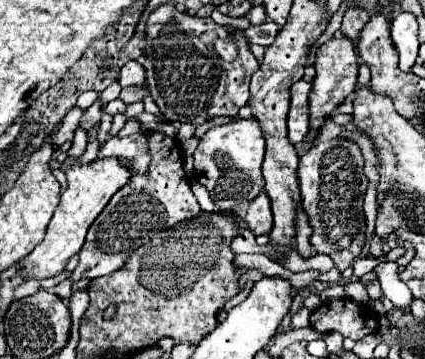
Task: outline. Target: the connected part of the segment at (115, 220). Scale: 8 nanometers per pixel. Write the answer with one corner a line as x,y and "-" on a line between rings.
163,132
149,134
149,170
147,174
139,174
133,168
131,160
121,160
123,166
129,168
129,182
113,194
105,210
95,218
93,226
87,232
87,240
79,252
79,264
71,274
71,280
79,278
99,278
113,274
125,266
127,258
151,236
173,228
183,220
197,218
201,208
191,192
189,180
183,170
183,156
177,138
171,138

